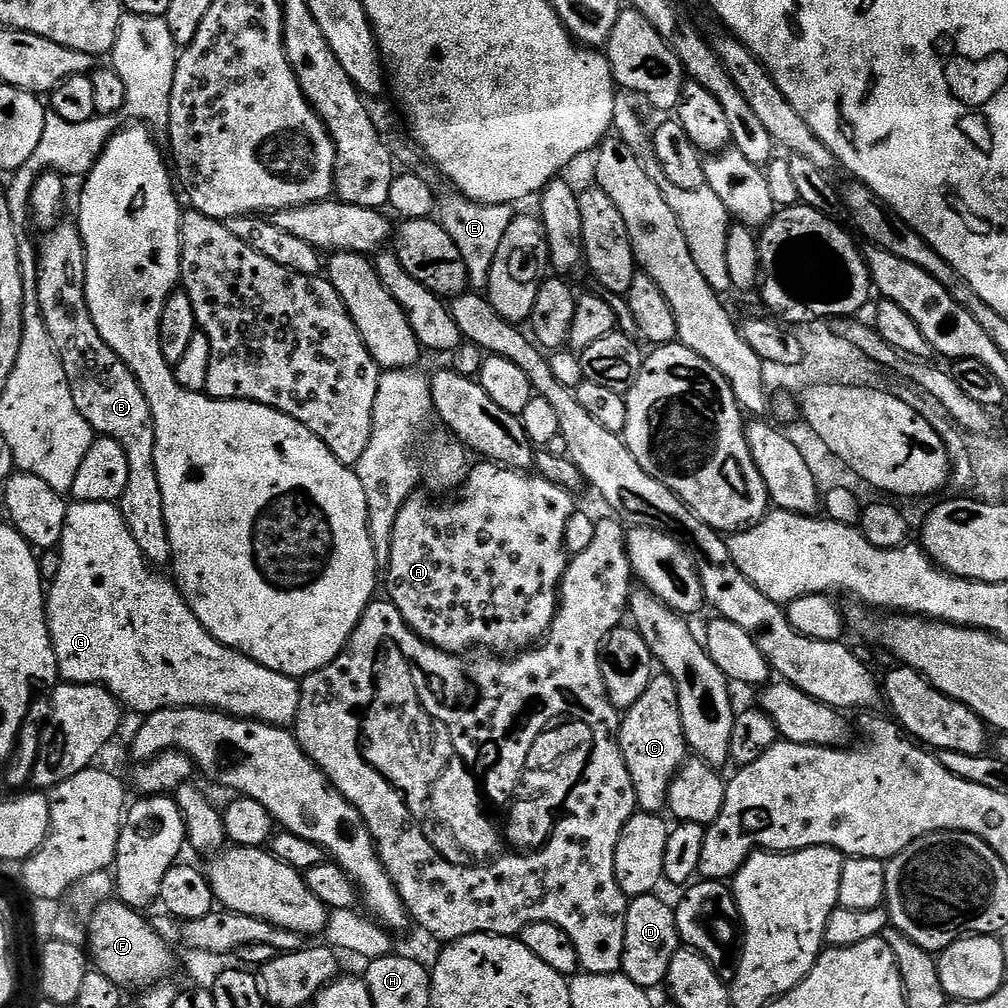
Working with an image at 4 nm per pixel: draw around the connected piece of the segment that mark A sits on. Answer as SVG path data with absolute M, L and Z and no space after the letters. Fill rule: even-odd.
M480 462L473 467L458 489L460 497L457 500L444 500L439 504L428 496L423 496L423 491L417 490L408 497L408 501L398 510L398 518L394 522L394 534L390 542L390 558L386 565L388 571L387 599L398 606L398 614L418 634L436 648L444 652L468 654L473 650L487 650L492 654L516 654L521 650L527 650L537 642L545 639L546 633L552 627L552 620L556 617L556 610L560 598L560 583L564 577L564 571L568 568L570 553L564 547L564 535L566 534L566 522L576 515L578 505L577 497L566 491L562 486L556 486L544 476L529 474L524 470L506 468L495 462Z

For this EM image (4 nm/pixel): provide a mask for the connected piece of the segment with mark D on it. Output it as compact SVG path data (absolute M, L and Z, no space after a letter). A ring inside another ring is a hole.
M656 894L631 897L626 914L622 975L645 990L653 990L659 984L661 987L667 981L670 958L674 958L674 954L682 947L675 907L658 897Z

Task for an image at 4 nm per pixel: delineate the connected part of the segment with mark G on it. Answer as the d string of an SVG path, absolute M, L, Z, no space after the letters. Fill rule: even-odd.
M72 502L62 530L60 565L46 592L48 629L60 671L59 679L69 684L101 684L125 709L139 714L167 708L211 708L242 720L292 726L300 701L300 680L278 674L254 658L218 642L198 622L183 594L167 575L159 576L145 560L126 518L116 504Z

